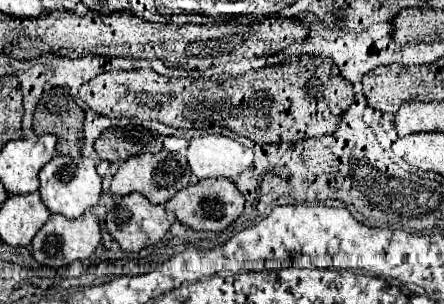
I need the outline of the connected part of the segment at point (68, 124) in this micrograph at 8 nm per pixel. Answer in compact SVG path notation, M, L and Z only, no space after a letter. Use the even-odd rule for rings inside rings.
M50 89L42 95L36 113L34 113L34 133L36 135L44 135L44 133L52 133L58 137L58 145L56 145L56 153L60 155L68 155L68 153L78 153L82 149L82 141L84 141L84 129L82 129L82 121L84 121L84 111L80 109L78 103L74 103L74 99L64 93L64 89Z

